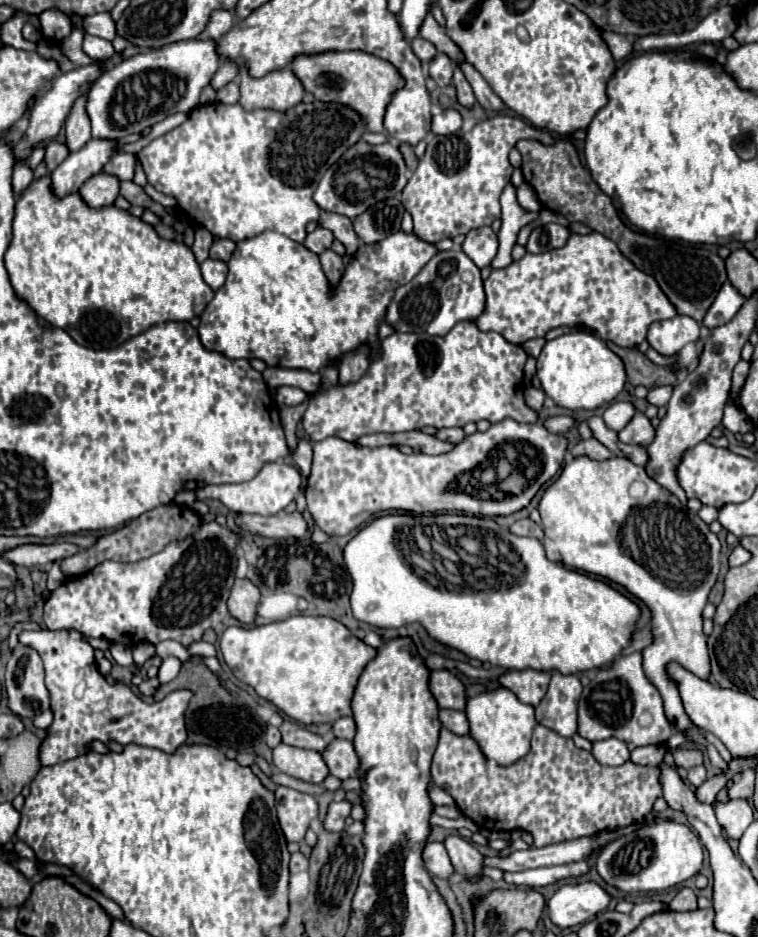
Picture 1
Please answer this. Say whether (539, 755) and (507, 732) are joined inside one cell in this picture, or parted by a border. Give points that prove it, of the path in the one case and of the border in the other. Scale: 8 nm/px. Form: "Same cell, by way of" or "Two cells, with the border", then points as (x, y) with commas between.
Two cells, with the border (470, 735), (484, 751), (486, 758), (495, 760), (502, 766), (509, 766), (526, 756), (531, 750), (531, 739), (539, 723)

